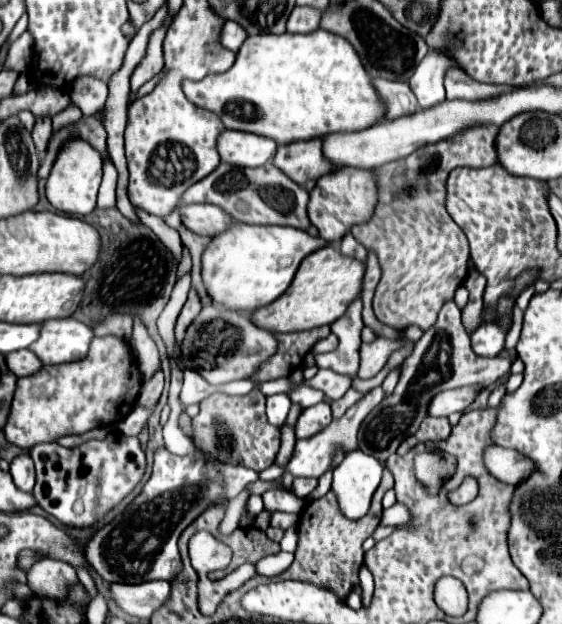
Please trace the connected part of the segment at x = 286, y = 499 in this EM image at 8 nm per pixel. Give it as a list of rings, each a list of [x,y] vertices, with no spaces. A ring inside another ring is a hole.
[[[266,491],[262,493],[262,501],[264,501],[264,509],[266,511],[288,511],[288,513],[300,513],[304,507],[304,501],[288,491]]]

